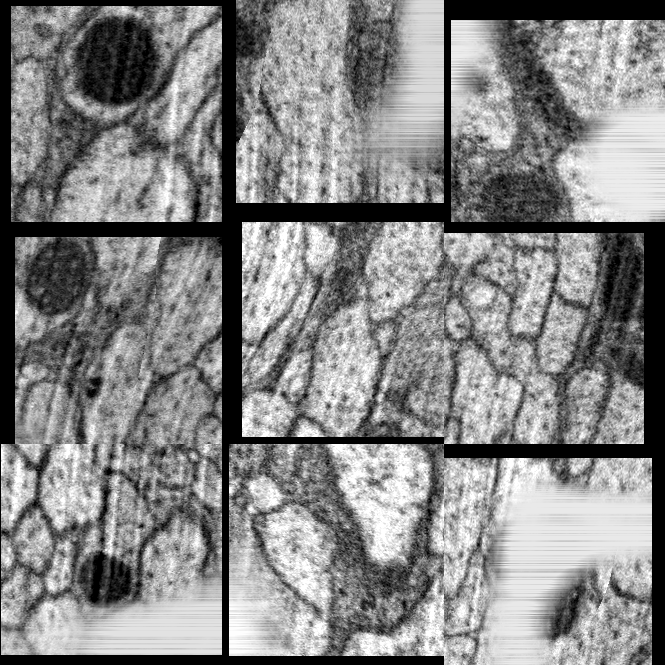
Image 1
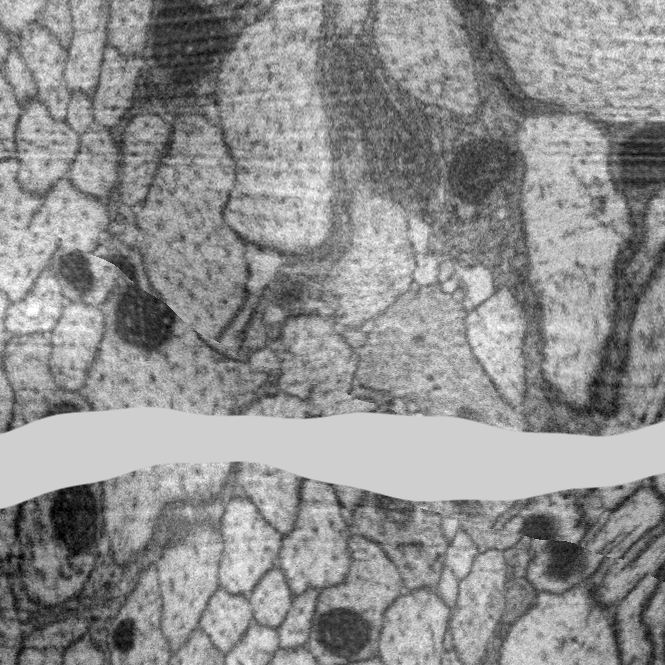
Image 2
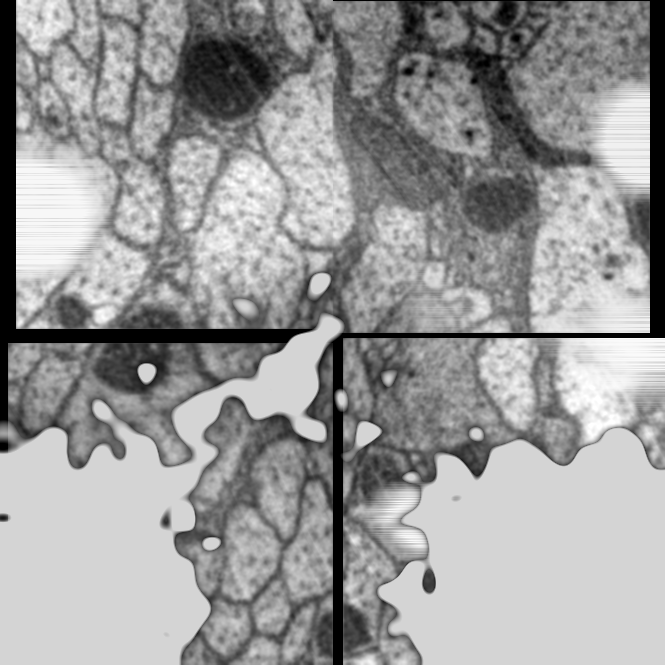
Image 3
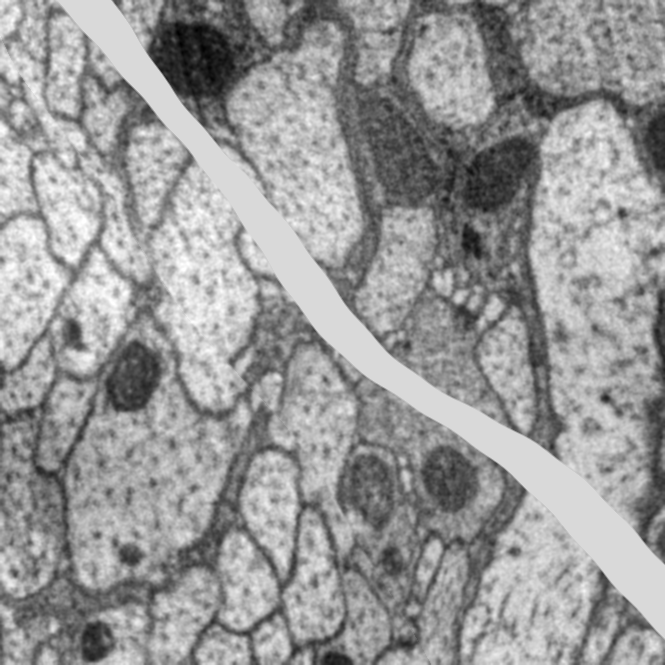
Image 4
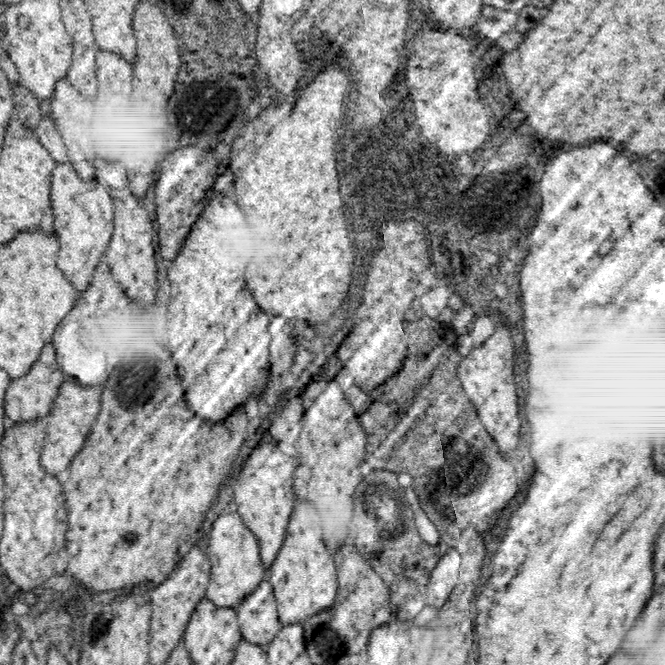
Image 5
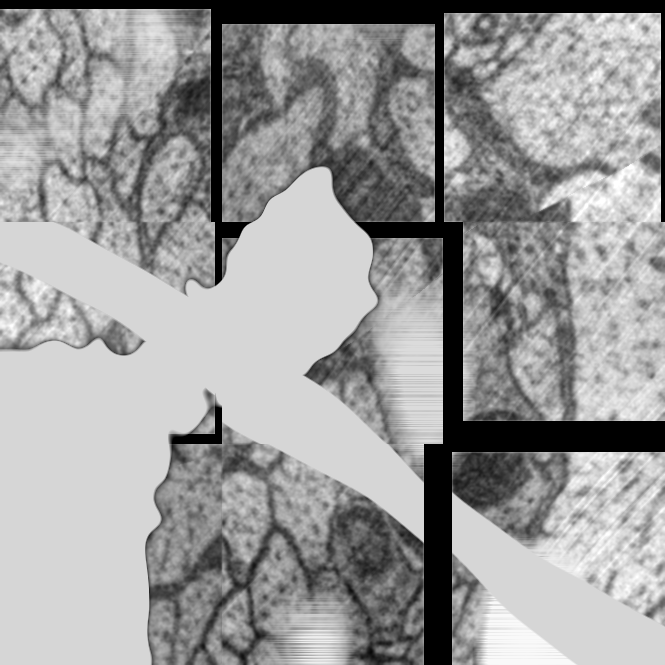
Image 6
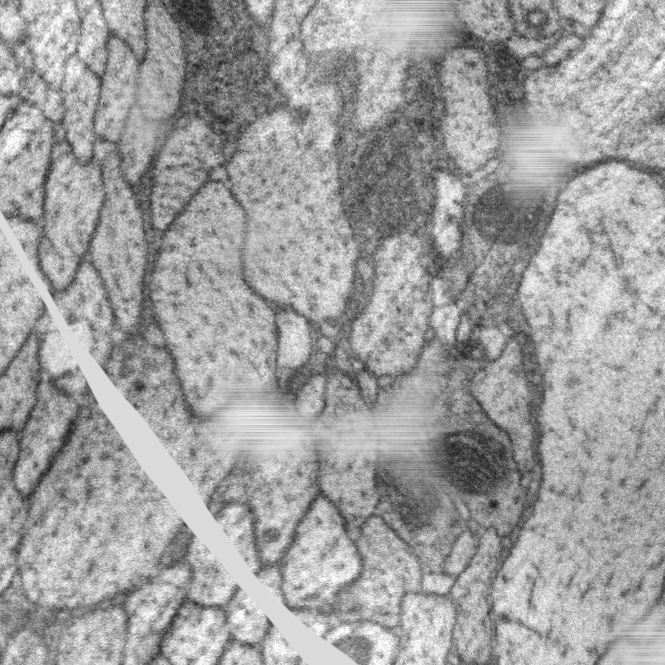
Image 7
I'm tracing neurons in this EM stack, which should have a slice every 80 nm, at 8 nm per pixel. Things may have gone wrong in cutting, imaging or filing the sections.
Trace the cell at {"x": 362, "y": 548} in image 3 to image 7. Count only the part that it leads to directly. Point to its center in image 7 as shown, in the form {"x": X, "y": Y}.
{"x": 392, "y": 568}

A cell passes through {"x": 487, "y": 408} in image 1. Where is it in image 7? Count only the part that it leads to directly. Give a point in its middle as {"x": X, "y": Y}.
{"x": 75, "y": 193}

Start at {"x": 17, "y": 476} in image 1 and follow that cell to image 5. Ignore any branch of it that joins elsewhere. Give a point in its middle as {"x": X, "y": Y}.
{"x": 236, "y": 565}

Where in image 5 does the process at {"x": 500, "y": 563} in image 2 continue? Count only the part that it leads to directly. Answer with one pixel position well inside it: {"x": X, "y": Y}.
{"x": 454, "y": 655}

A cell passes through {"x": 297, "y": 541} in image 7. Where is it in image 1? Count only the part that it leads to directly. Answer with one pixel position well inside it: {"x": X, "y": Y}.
{"x": 70, "y": 487}

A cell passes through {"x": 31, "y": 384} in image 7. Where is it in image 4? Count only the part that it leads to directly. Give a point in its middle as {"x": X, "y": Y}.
{"x": 27, "y": 387}

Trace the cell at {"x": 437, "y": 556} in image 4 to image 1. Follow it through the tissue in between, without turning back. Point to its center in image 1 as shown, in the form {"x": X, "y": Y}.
{"x": 209, "y": 485}

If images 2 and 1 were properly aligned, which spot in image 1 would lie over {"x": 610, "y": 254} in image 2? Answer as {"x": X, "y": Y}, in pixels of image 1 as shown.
{"x": 425, "y": 512}

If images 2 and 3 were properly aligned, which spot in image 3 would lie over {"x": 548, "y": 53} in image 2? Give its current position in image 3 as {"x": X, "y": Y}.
{"x": 565, "y": 89}

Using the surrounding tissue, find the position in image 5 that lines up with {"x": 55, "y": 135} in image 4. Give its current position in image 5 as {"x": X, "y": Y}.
{"x": 76, "y": 138}

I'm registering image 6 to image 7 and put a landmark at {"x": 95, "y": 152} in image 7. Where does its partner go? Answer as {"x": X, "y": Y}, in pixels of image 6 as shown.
{"x": 87, "y": 183}

